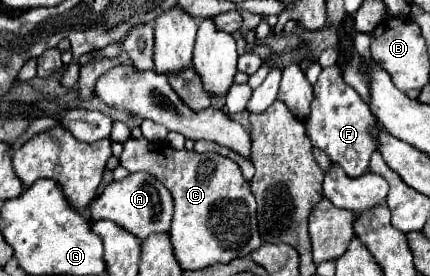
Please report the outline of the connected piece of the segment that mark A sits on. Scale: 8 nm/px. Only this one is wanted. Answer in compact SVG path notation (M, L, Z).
M132 173L122 181L112 181L96 199L90 203L90 221L110 219L122 229L144 241L152 233L168 233L174 213L170 191L148 173Z

